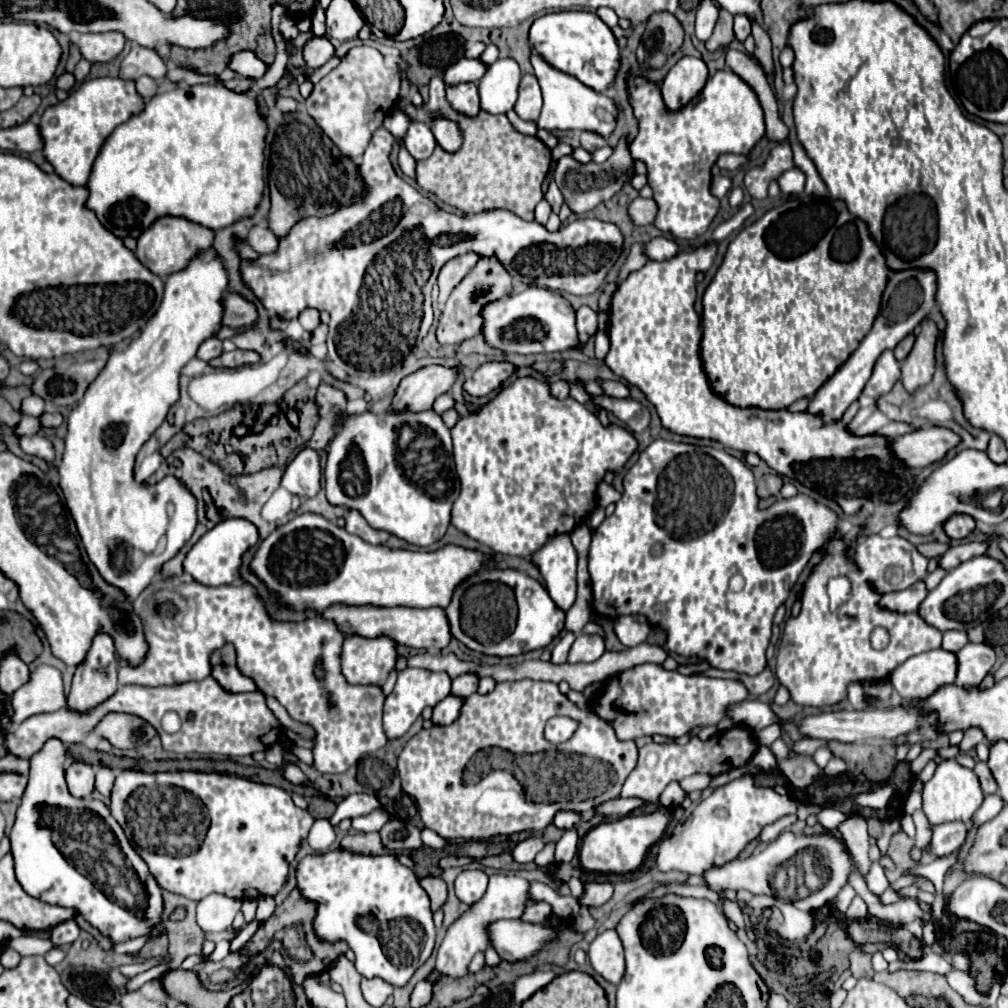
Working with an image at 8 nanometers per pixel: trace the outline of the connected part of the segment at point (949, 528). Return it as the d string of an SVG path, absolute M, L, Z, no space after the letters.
M952 516L952 520L944 522L944 532L952 538L952 540L962 540L966 538L970 532L974 530L974 520L972 516Z

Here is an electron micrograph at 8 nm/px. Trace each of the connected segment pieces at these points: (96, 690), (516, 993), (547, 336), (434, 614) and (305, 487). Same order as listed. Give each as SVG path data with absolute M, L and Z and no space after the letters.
M98 632L88 656L76 666L72 690L68 694L68 708L88 710L112 696L118 690L116 670L118 656L114 640L106 632Z
M552 970L536 971L529 975L521 976L514 982L513 1000L520 1005L530 998L536 991L546 986L555 978Z
M532 286L520 294L506 296L484 308L484 336L486 342L504 352L516 354L554 354L576 350L580 336L576 328L576 312L572 304L560 294L546 288Z
M334 604L322 612L324 618L334 620L344 634L360 634L364 638L388 636L396 644L404 644L410 648L426 648L426 650L442 650L454 638L450 632L450 624L446 612L442 608L408 608L408 606L346 606Z
M312 448L300 450L300 454L286 466L282 486L296 496L310 498L320 492L322 468L320 468L320 454Z

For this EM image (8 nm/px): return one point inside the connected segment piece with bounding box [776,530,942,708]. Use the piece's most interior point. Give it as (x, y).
(821, 652)

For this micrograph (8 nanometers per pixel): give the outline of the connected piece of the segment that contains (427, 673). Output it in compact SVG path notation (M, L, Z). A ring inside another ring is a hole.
M404 668L402 672L398 672L396 686L384 702L384 732L386 732L386 738L388 740L402 738L408 732L408 728L418 720L420 712L426 706L434 708L440 700L444 700L450 694L450 686L452 686L452 678L446 672L432 672L432 670L424 670L424 668Z

